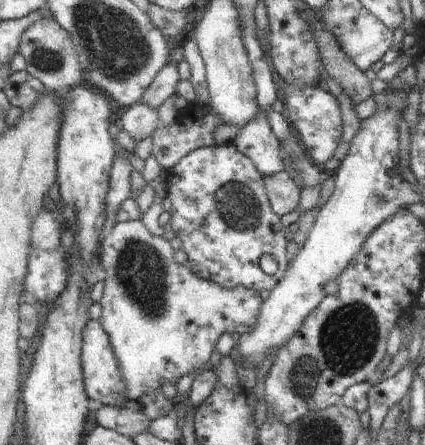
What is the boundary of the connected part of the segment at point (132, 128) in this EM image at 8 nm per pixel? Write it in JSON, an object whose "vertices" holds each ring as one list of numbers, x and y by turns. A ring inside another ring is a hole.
{"vertices":[[136,103,123,111,117,118,120,129,126,132,138,146,144,138,150,138,153,132,163,123,158,117,158,110,144,103]]}

